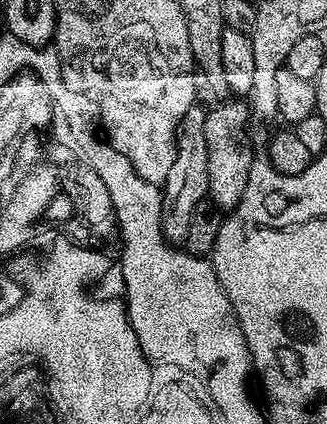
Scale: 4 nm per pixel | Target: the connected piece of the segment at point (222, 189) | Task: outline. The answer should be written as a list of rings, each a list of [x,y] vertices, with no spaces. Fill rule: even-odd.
[[[221,100],[216,105],[214,110],[206,113],[203,124],[203,137],[207,140],[208,197],[218,210],[228,212],[243,200],[243,191],[247,189],[247,180],[253,171],[253,148],[248,138],[249,103],[245,100]]]

